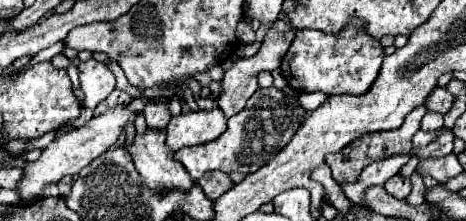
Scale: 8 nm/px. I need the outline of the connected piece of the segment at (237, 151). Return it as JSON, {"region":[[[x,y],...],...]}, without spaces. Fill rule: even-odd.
{"region":[[[259,88],[249,100],[243,112],[237,112],[229,118],[227,130],[219,140],[211,140],[211,144],[197,144],[195,148],[181,148],[175,152],[175,160],[179,160],[191,178],[197,182],[203,172],[207,170],[221,170],[221,172],[241,172],[251,174],[265,166],[297,132],[301,118],[307,114],[305,108],[299,108],[297,96],[287,96],[283,90]]]}

